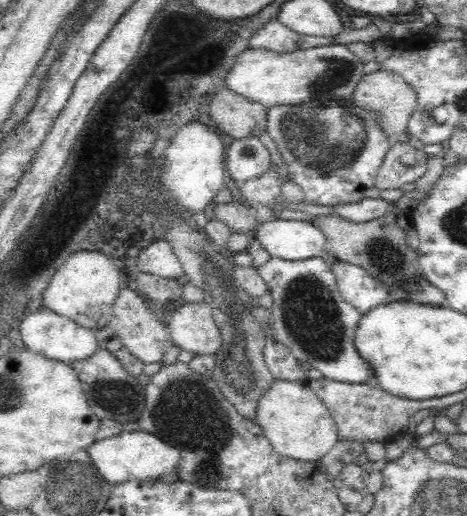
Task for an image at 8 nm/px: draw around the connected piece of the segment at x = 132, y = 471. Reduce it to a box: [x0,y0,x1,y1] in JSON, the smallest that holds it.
[86,430,180,486]

